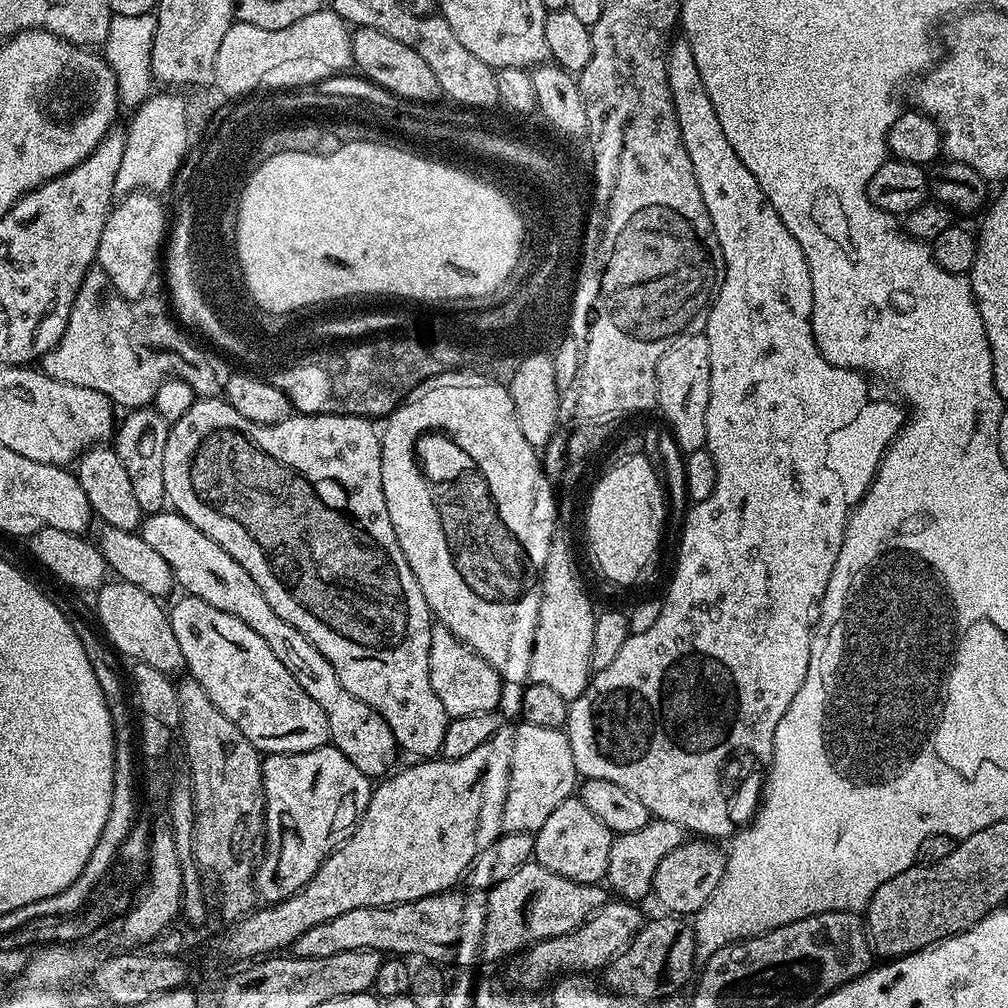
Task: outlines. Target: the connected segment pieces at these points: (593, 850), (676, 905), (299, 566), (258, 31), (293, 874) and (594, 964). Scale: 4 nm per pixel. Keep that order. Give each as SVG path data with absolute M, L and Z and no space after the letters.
M579 795L567 796L535 833L535 863L570 882L600 884L607 877L614 833L587 808Z
M692 838L675 848L662 862L652 879L652 892L660 899L661 909L672 914L695 914L714 894L724 873L725 853L715 843L704 838Z
M198 398L190 406L190 410L186 410L186 414L182 414L182 418L175 420L168 429L166 458L162 458L162 479L166 482L167 503L180 515L185 516L191 524L198 526L198 530L202 530L202 534L214 538L214 542L218 542L218 546L222 546L222 550L226 550L226 554L230 554L230 558L234 558L234 562L238 562L238 566L242 566L242 570L246 570L246 574L250 574L250 578L254 578L254 582L258 582L258 590L262 590L262 594L266 594L266 602L270 602L270 610L274 610L274 614L278 614L278 618L282 618L282 622L290 622L290 626L297 628L319 650L322 658L326 658L326 662L330 662L330 666L334 666L334 674L338 674L338 682L342 682L342 686L346 686L346 690L350 690L350 694L354 694L354 698L362 698L362 702L366 702L366 706L378 710L378 714L382 714L382 718L386 718L386 726L390 726L397 745L403 751L405 748L406 751L413 752L416 755L413 757L432 758L439 753L442 738L446 738L446 726L450 719L448 712L438 699L438 694L434 694L434 686L430 686L430 634L434 627L434 617L428 609L428 603L422 594L422 590L418 586L418 578L414 578L414 574L402 554L402 546L398 546L398 538L394 534L394 525L390 523L390 510L386 510L386 494L382 494L382 454L380 453L382 436L378 428L375 428L372 424L375 423L363 416L301 414L293 414L277 424L259 424L258 422L250 422L250 418L242 418L242 414L238 414L238 410L234 410L234 406L230 406L227 400L223 398Z
M321 7L319 12L314 14L306 14L306 18L298 18L298 22L294 22L294 26L286 26L282 30L262 30L262 26L250 26L249 24L241 24L234 22L222 39L222 44L218 47L217 60L214 62L214 70L216 71L215 87L220 87L226 95L232 96L228 98L244 98L247 92L256 92L259 88L268 88L264 90L296 90L301 86L315 86L321 80L328 79L331 76L338 76L347 73L353 67L352 62L352 32L349 25L344 23L344 19L338 14L334 14L331 7Z
M331 746L315 748L309 752L273 752L265 755L262 760L262 782L264 783L264 850L256 865L256 894L261 901L275 902L290 898L296 892L302 891L306 882L310 882L310 878L318 874L318 866L322 866L324 859L348 839L352 829L360 821L361 814L366 810L368 800L372 796L373 785L369 777L364 776L362 770L358 770L358 766L350 762L350 758L346 758L346 754L342 754L337 748Z
M619 898L609 899L601 908L588 917L579 928L562 934L558 938L543 940L531 945L519 957L520 980L524 984L540 984L543 980L551 981L561 973L572 974L579 970L581 973L591 973L591 968L603 969L611 964L620 952L632 943L644 924L644 917L635 903Z

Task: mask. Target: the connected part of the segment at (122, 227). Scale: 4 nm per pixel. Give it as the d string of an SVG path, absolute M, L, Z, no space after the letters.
M147 190L143 192L130 192L123 197L124 200L115 205L106 218L106 226L102 226L102 238L98 242L96 251L96 264L103 268L104 273L108 275L108 283L114 289L115 295L126 300L143 300L148 288L152 284L152 279L156 276L156 267L158 269L162 264L162 249L166 244L166 233L170 228L170 216L160 205L161 197Z

